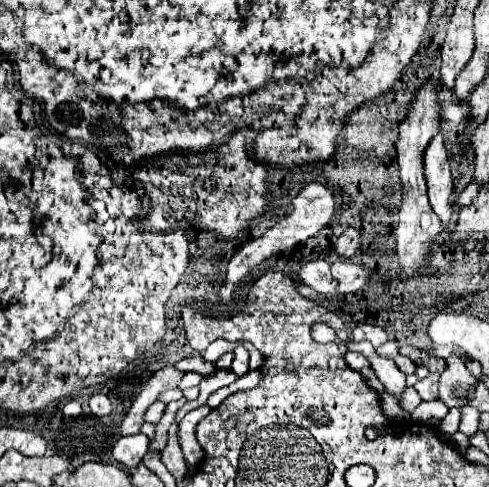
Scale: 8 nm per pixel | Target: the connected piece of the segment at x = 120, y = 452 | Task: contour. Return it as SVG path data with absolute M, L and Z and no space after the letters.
M136 433L132 437L120 437L112 447L112 455L126 469L134 469L142 461L144 453L148 451L148 445L150 439L142 433Z

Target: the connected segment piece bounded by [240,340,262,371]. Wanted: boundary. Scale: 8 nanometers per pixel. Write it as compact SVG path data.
M241 340L240 343L242 347L246 347L246 349L248 349L248 353L250 353L250 365L248 365L248 367L250 367L250 371L258 369L258 367L260 367L260 363L262 363L262 355L258 353L258 349L256 349L250 341Z

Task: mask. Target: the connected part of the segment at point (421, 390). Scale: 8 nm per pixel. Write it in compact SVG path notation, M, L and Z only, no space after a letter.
M430 373L426 379L422 379L422 381L418 381L418 383L414 385L414 389L416 389L418 395L422 397L422 401L438 399L438 379L440 379L438 373Z

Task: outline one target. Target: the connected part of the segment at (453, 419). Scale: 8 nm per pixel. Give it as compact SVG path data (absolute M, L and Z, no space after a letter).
M450 409L450 413L442 419L440 423L440 431L448 433L448 435L454 435L458 431L458 423L460 423L460 409Z

